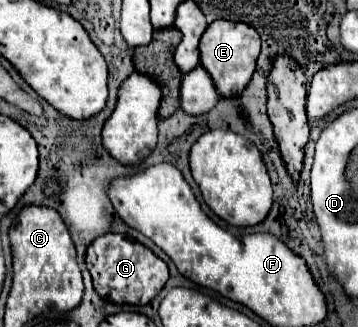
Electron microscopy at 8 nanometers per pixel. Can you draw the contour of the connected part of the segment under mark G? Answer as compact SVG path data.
M106 233L94 239L86 251L86 267L92 275L96 293L112 303L130 303L130 305L146 305L150 303L164 283L168 281L168 267L166 263L156 257L150 249L146 249L138 241L130 241L118 233Z

